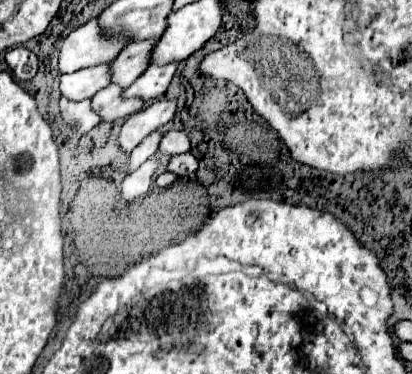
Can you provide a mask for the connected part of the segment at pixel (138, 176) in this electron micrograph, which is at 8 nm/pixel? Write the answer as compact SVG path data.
M148 160L144 162L138 170L134 170L132 174L128 174L122 182L122 190L120 190L120 202L126 206L130 202L134 202L136 198L144 196L148 190L150 190L150 184L152 184L152 176L154 176L154 170L158 168L158 162L156 160Z

